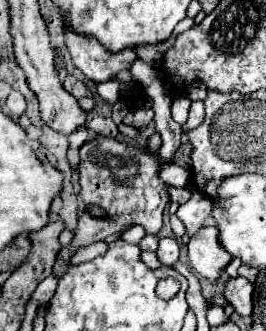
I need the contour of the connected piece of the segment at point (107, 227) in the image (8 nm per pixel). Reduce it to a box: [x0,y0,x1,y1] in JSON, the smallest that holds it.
[54,136,170,276]

